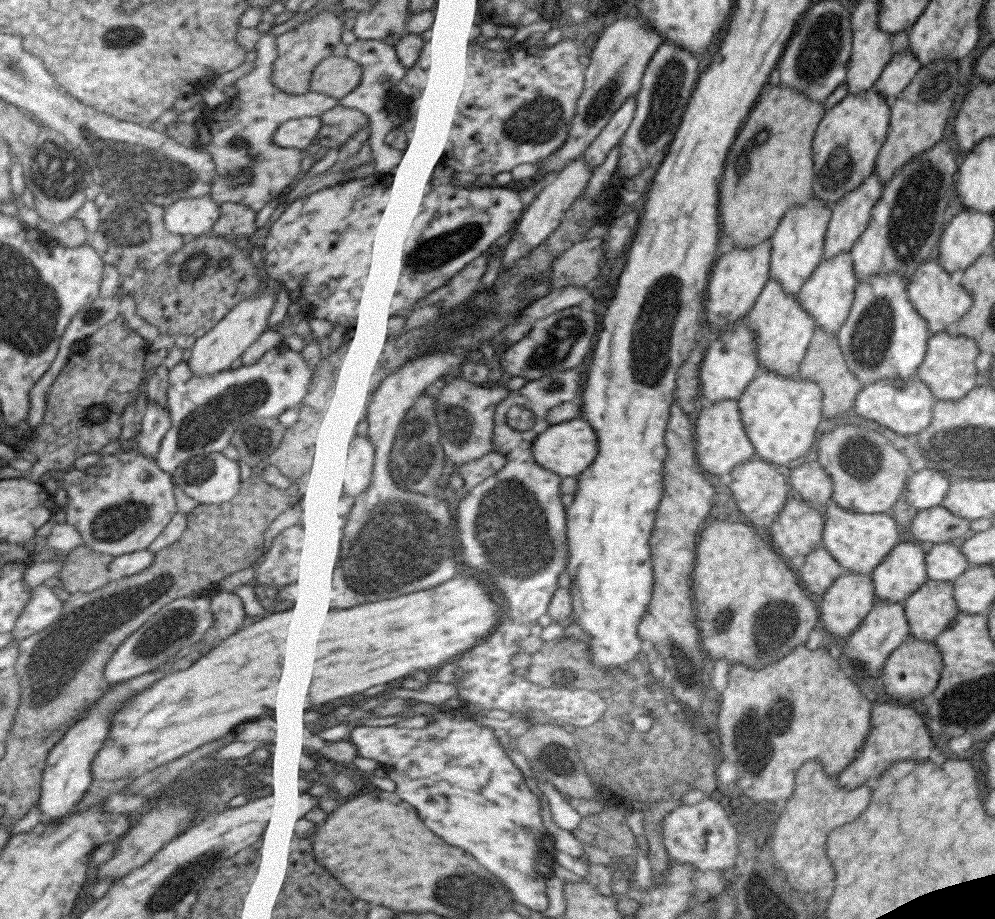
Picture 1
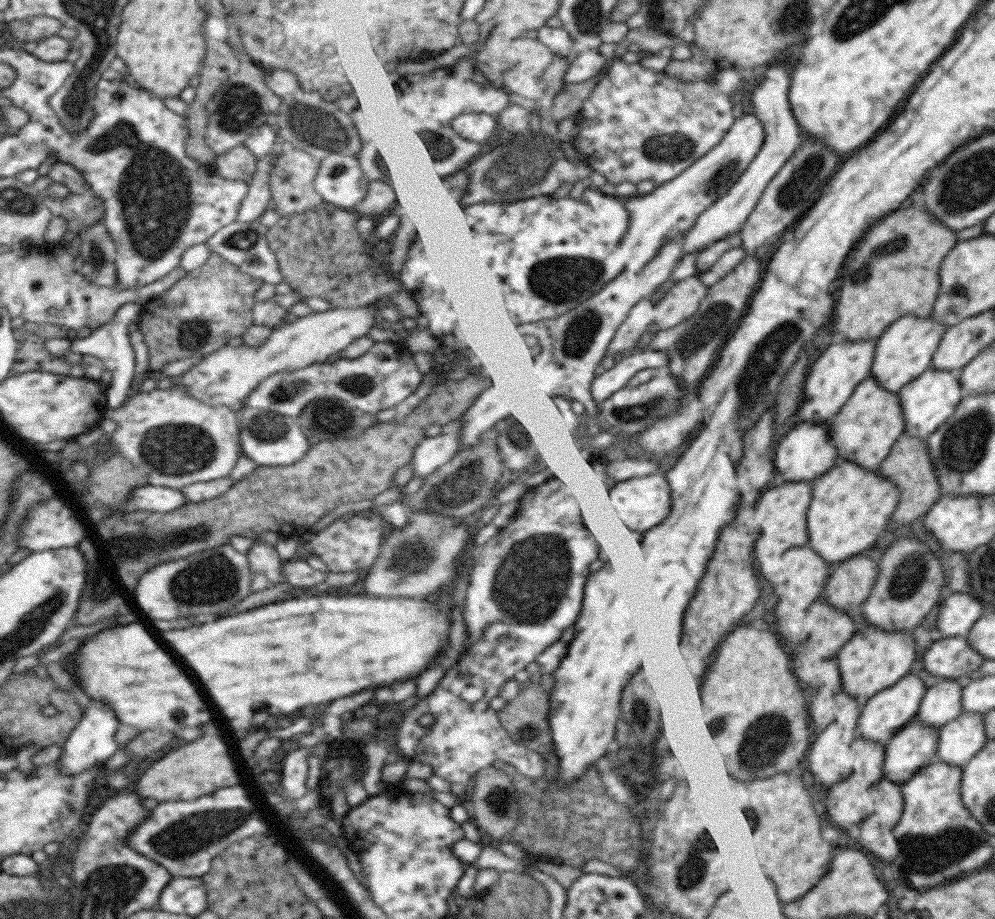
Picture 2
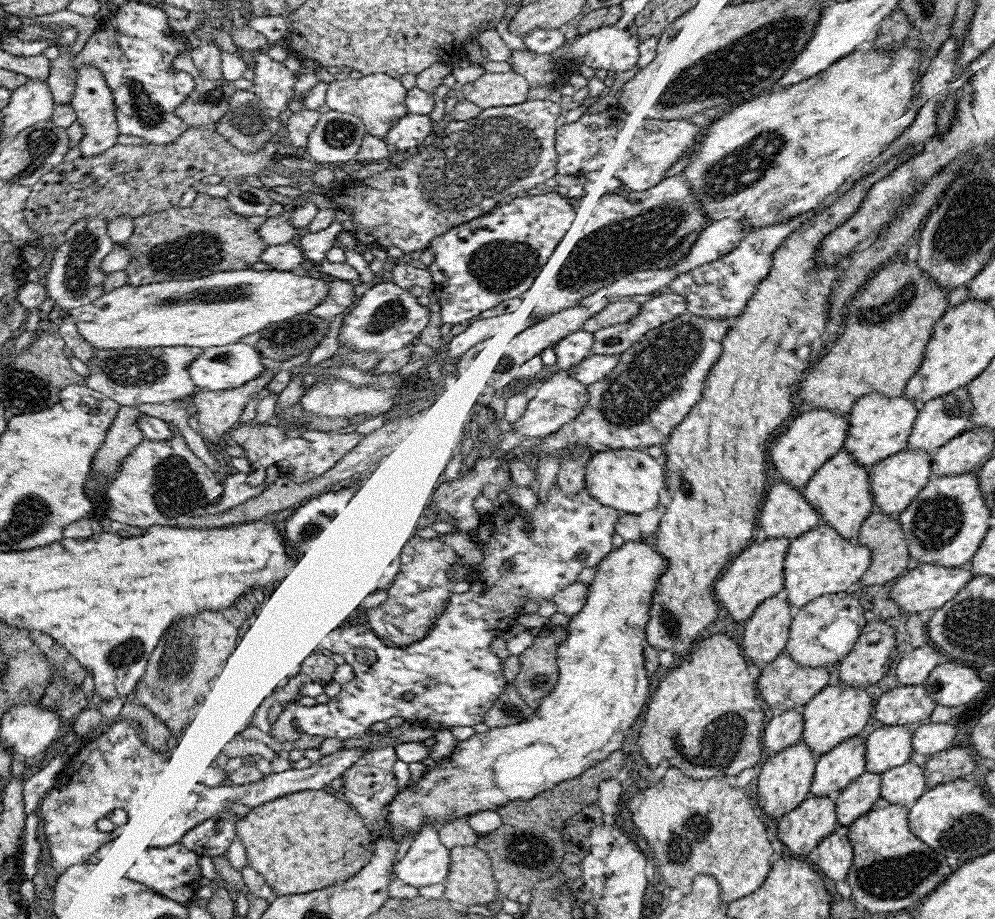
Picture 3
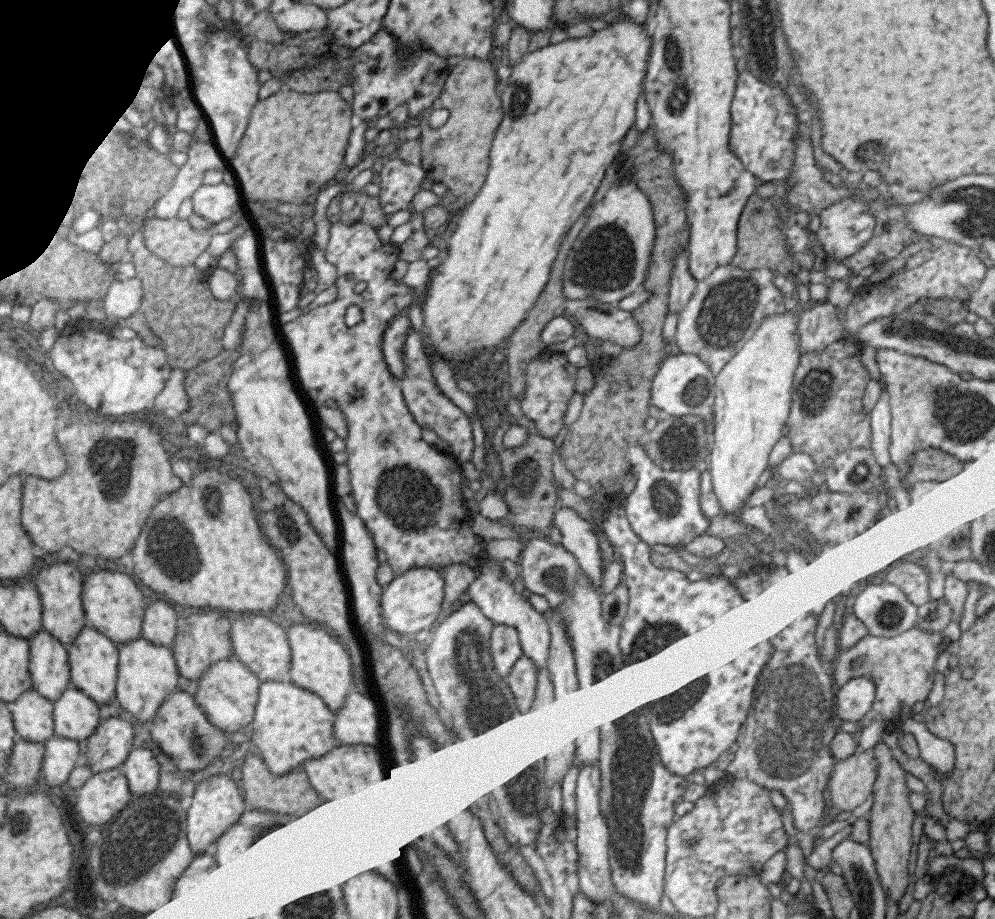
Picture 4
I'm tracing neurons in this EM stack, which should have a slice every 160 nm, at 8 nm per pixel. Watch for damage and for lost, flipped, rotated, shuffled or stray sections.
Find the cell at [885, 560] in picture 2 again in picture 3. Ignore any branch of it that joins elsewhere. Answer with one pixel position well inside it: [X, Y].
[865, 665]

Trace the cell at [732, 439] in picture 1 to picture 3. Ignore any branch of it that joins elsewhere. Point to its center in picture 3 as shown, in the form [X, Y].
[756, 574]

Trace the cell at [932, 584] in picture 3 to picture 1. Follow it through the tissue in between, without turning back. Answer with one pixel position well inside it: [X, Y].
[901, 408]

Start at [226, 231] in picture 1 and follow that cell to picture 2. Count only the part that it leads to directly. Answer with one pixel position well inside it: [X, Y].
[378, 199]

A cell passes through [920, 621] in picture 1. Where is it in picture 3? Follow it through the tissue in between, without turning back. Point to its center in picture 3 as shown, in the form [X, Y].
[864, 791]

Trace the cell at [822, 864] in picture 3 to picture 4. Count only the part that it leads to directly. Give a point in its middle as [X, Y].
[17, 606]

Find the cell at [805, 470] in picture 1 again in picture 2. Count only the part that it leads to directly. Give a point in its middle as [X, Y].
[846, 589]

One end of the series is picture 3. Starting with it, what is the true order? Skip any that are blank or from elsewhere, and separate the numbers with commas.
3, 4, 2, 1

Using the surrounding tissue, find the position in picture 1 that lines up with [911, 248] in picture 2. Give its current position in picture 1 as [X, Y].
[771, 154]

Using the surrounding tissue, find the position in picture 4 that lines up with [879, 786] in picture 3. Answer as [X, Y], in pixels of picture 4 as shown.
[42, 674]

